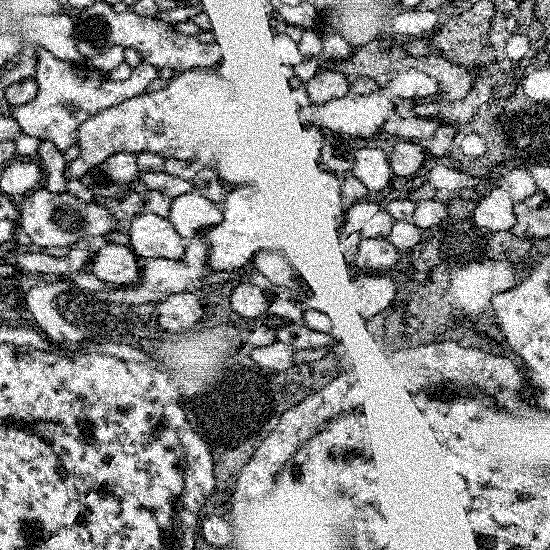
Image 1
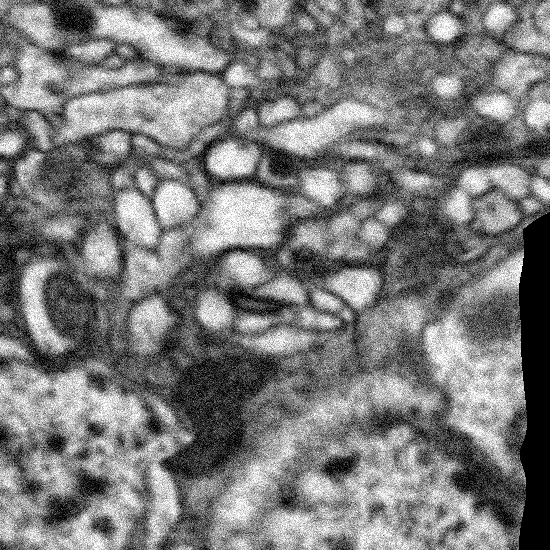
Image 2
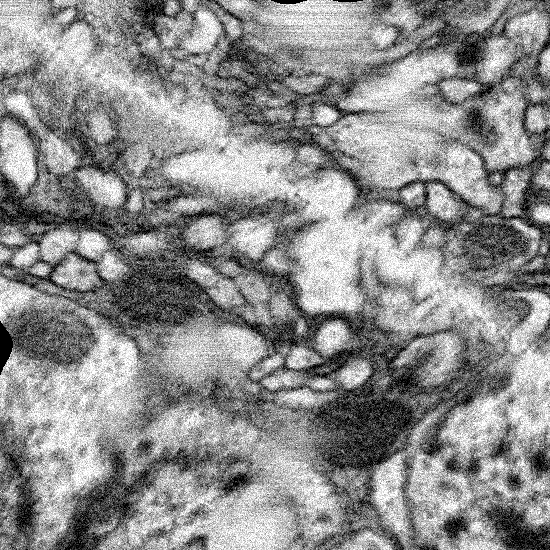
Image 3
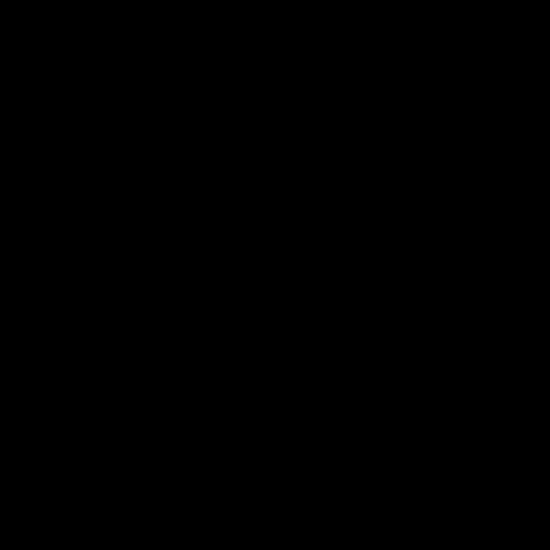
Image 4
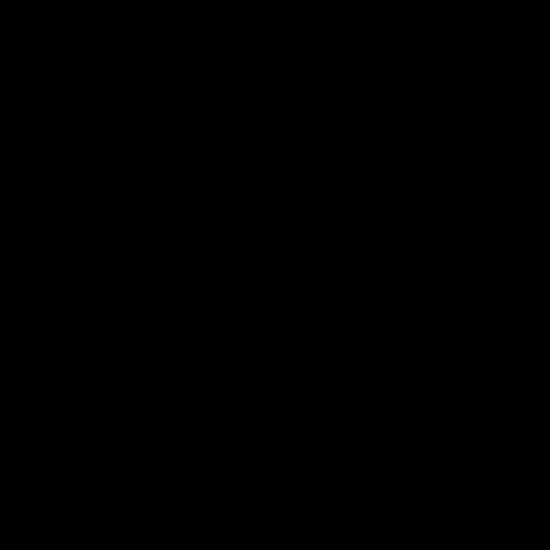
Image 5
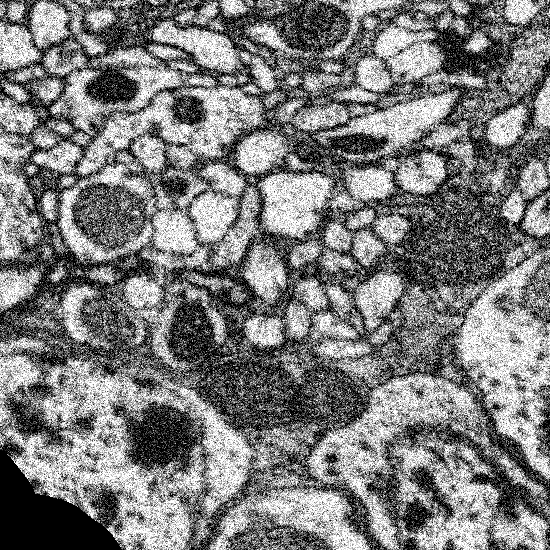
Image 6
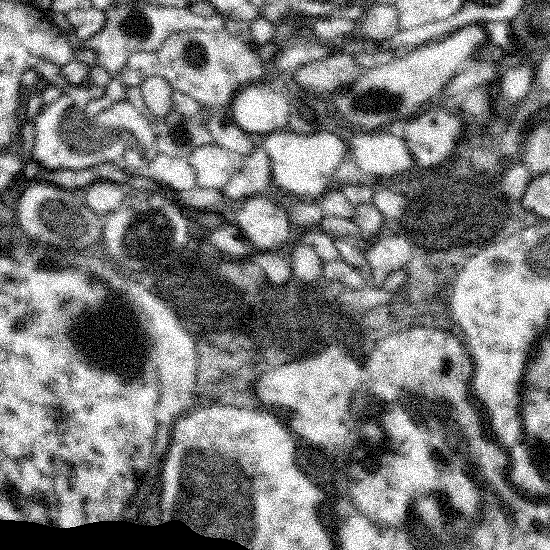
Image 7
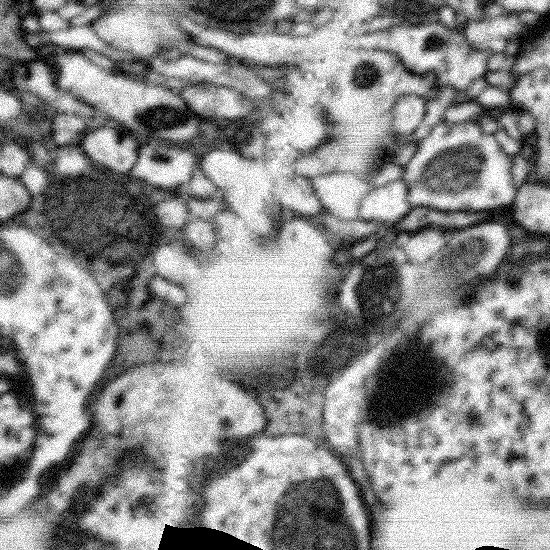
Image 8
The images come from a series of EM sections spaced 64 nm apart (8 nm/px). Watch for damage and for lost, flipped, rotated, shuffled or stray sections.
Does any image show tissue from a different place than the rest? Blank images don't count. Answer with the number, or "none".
none

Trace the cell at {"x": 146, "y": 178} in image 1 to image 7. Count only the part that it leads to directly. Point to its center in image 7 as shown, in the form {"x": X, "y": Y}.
{"x": 226, "y": 134}

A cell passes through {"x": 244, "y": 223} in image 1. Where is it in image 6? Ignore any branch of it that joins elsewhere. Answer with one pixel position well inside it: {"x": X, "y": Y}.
{"x": 292, "y": 200}

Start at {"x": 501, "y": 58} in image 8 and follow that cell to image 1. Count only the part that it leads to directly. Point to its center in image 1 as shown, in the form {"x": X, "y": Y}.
{"x": 55, "y": 183}

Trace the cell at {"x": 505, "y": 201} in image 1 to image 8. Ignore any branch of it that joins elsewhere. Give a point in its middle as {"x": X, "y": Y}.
{"x": 36, "y": 180}

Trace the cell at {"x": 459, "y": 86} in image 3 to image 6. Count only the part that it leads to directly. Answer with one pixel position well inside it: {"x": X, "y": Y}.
{"x": 130, "y": 57}

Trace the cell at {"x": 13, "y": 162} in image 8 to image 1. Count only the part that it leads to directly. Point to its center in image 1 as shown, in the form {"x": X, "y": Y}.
{"x": 517, "y": 184}

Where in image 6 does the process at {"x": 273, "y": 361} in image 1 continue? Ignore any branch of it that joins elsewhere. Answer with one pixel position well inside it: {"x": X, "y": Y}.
{"x": 333, "y": 349}

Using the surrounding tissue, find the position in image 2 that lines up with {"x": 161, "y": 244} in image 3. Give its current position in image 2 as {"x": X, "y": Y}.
{"x": 412, "y": 186}

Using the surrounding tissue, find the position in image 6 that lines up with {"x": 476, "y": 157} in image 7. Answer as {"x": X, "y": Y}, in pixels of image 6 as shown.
{"x": 475, "y": 186}

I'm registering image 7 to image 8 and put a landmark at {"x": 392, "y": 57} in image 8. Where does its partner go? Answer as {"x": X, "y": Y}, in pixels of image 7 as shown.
{"x": 176, "y": 39}

